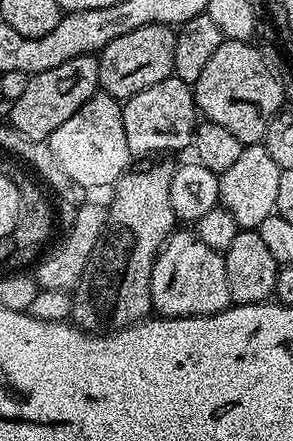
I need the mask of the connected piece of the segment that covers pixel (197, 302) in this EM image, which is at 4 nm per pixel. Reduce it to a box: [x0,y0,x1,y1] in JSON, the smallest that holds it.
[150,232,233,317]

